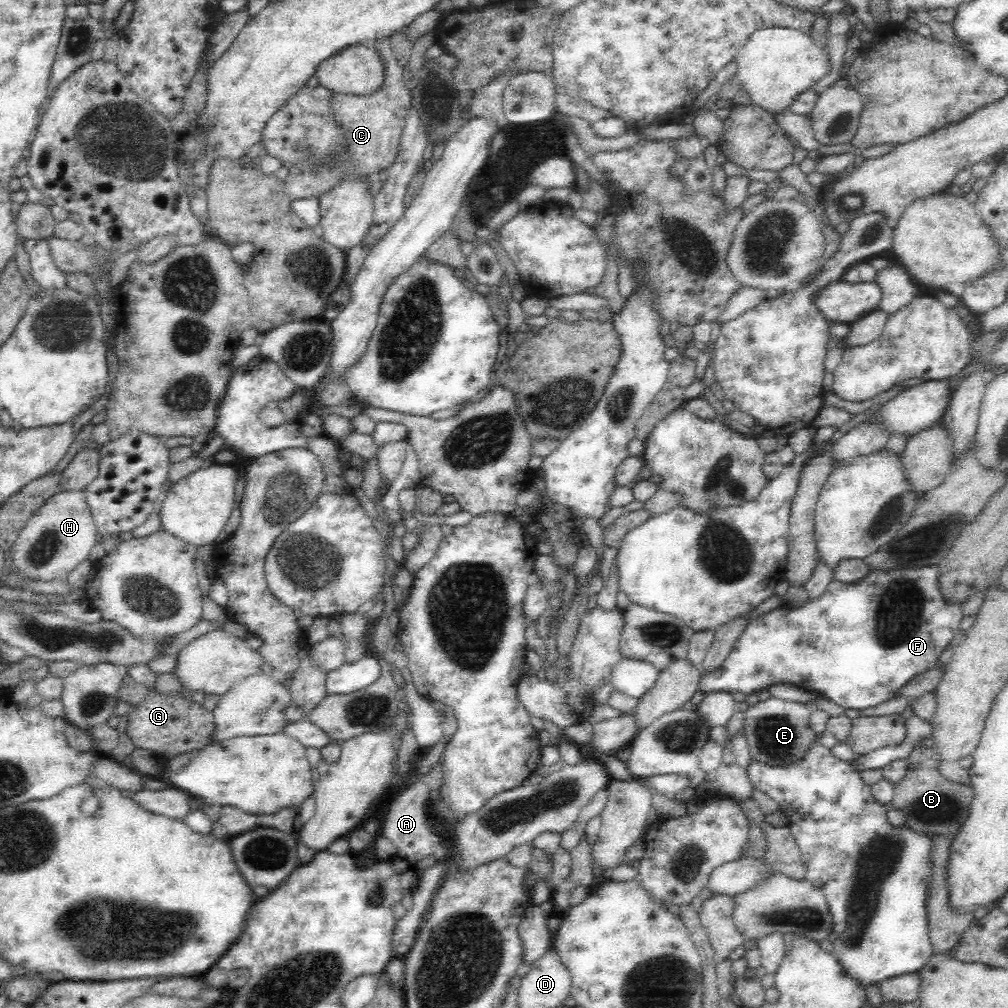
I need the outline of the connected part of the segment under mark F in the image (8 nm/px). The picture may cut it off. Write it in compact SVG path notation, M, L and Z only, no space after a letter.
M932 565L928 568L906 568L906 570L890 570L890 572L880 572L879 570L870 570L868 578L856 582L856 584L848 584L833 579L828 586L828 591L824 592L820 598L809 600L806 606L802 608L788 608L784 605L776 606L774 610L766 612L754 619L749 619L748 624L742 629L740 636L735 640L734 646L731 648L728 658L724 660L720 668L716 668L716 672L712 674L702 674L700 678L700 686L698 688L703 692L727 691L733 695L743 698L744 696L758 692L760 689L768 688L776 683L790 683L798 686L798 688L808 690L816 695L824 696L828 700L832 700L834 704L843 706L845 709L854 708L856 710L864 710L870 706L876 706L886 700L894 698L914 676L926 672L927 670L938 665L938 658L946 650L946 647L952 638L956 636L958 628L960 628L960 620L964 618L960 603L952 603L943 599L940 594L937 583L937 566Z

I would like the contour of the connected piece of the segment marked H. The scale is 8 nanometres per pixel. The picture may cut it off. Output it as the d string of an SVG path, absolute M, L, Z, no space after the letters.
M81 491L57 492L22 527L18 540L5 552L15 572L38 582L68 580L68 574L89 558L96 542L96 529L90 507Z

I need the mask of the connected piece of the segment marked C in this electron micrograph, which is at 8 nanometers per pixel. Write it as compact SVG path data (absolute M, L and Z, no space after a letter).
M378 40L374 45L383 54L386 61L386 80L380 90L369 95L358 96L333 92L328 99L329 117L337 132L339 132L339 159L324 155L316 157L316 153L306 147L305 151L290 166L284 178L286 194L294 199L324 196L332 192L338 184L351 178L364 180L376 177L378 172L384 172L394 164L403 129L406 126L406 116L410 114L411 89L404 82L404 69L396 62L386 40Z

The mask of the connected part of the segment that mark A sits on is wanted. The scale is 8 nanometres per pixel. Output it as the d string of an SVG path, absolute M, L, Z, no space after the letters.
M432 768L429 774L420 775L418 784L410 785L404 792L400 792L392 804L388 806L388 812L384 814L384 820L380 822L378 835L388 838L394 846L397 846L397 856L409 860L413 864L419 865L420 861L428 856L434 856L437 861L444 861L448 856L448 850L440 842L442 838L432 829L427 817L427 803L430 800L430 792L437 790L440 786L440 768Z

